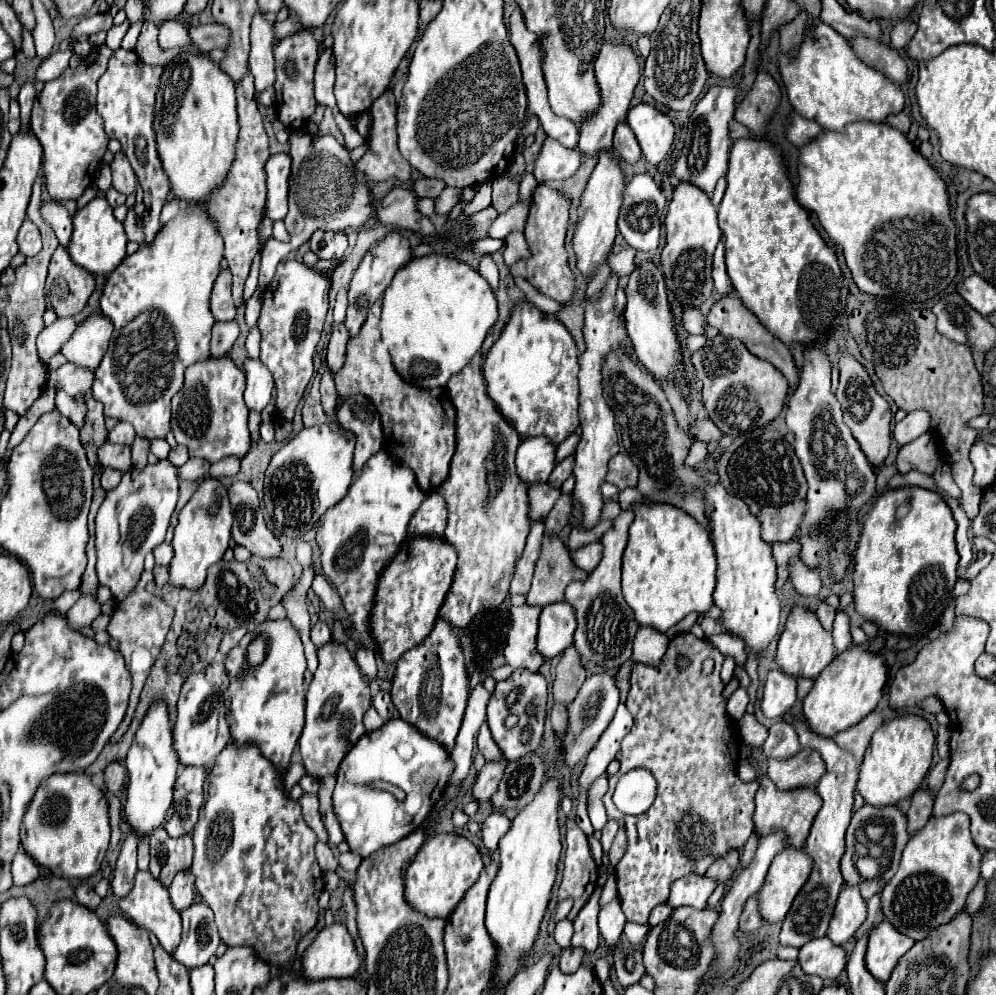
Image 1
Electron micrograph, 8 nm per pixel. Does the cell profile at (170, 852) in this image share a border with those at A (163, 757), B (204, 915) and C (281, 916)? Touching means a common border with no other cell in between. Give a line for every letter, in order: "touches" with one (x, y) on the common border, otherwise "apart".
A: touches (156, 828)
B: apart
C: touches (193, 850)

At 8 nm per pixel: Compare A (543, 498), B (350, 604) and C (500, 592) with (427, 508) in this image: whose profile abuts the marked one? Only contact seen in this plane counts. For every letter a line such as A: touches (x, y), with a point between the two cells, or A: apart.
A: apart
B: touches (413, 514)
C: touches (446, 511)

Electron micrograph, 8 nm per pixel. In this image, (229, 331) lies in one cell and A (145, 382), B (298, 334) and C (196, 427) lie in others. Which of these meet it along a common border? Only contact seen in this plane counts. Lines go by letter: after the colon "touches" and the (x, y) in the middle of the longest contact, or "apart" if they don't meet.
A: touches (210, 339)
B: apart
C: touches (218, 356)

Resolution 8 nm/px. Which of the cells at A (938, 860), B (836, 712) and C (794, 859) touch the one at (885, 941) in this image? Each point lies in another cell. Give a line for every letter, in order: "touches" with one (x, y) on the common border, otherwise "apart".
A: touches (899, 930)
B: apart
C: apart

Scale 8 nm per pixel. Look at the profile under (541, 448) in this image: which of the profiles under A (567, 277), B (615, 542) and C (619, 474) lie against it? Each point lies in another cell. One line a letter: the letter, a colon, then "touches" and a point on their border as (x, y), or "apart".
A: apart
B: apart
C: apart

